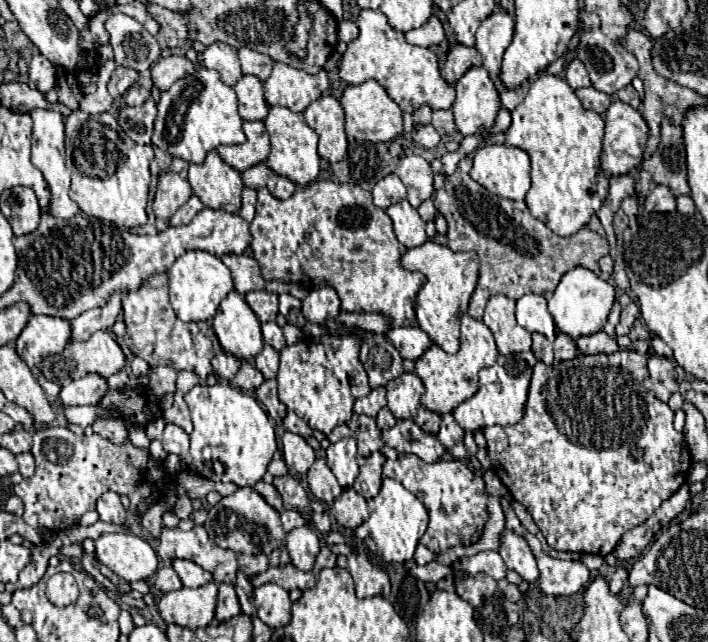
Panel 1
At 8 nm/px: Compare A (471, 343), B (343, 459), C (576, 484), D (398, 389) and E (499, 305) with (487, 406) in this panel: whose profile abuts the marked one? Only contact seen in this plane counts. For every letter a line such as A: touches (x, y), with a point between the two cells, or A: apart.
A: touches (478, 384)
B: apart
C: touches (524, 406)
D: apart
E: touches (514, 352)

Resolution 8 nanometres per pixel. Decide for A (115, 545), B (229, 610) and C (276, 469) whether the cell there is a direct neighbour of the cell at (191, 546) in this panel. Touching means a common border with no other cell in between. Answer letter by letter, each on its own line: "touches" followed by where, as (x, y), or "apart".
A: touches (157, 555)
B: touches (226, 583)
C: apart

